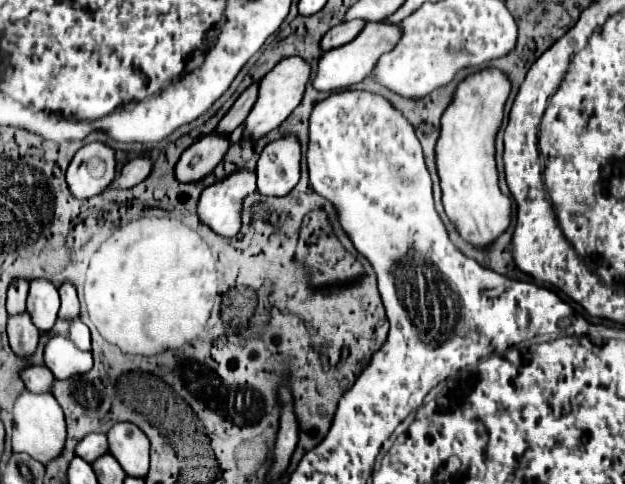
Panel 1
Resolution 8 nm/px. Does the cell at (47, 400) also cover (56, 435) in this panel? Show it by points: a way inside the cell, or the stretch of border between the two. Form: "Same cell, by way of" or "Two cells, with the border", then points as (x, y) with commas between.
Same cell, by way of (43, 420)

